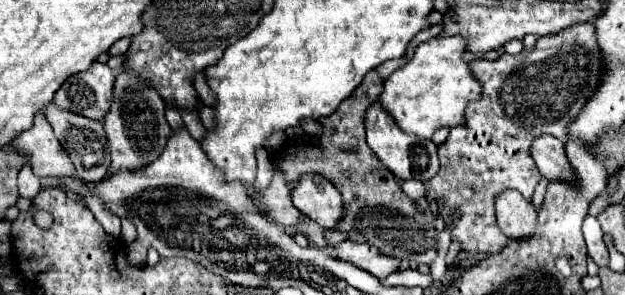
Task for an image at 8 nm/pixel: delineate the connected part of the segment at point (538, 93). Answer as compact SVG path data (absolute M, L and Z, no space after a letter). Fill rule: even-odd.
M575 24L565 28L561 34L541 36L537 46L531 52L521 54L503 54L495 62L475 60L471 62L471 70L477 80L483 84L483 96L479 102L469 104L469 120L457 128L451 128L451 134L445 144L439 146L439 172L425 182L427 200L443 200L441 216L449 220L449 216L459 210L459 218L453 220L451 240L461 244L461 252L467 254L495 254L507 246L507 238L501 236L501 230L495 222L495 198L513 188L519 190L527 200L531 200L535 186L541 180L541 174L531 158L531 142L541 134L551 134L567 144L569 124L577 118L589 98L595 94L595 88L601 82L603 60L601 50L597 48L595 24Z

